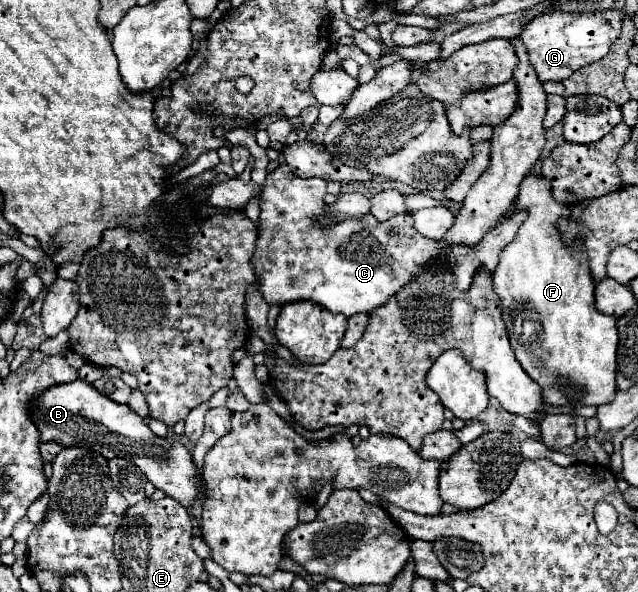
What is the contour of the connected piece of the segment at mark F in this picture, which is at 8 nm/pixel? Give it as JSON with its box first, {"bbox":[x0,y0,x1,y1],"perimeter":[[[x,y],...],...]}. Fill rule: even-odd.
{"bbox":[494,173,617,405],"perimeter":[[[532,173],[522,181],[514,205],[514,209],[528,211],[528,219],[522,223],[512,243],[502,251],[502,261],[494,271],[494,291],[502,299],[504,321],[516,359],[542,387],[542,399],[548,405],[598,405],[598,399],[614,399],[617,393],[616,319],[602,315],[594,307],[594,279],[588,269],[584,247],[580,243],[566,245],[558,237],[556,221],[560,217],[570,217],[568,205],[556,203],[550,193],[550,183]]]}

